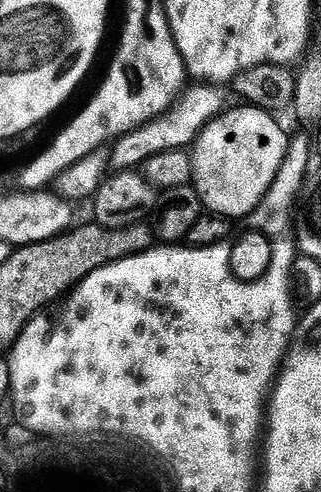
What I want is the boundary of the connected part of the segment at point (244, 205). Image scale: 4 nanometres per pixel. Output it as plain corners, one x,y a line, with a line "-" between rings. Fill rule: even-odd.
239,106
225,110
222,115
209,124
203,133
195,139
191,161
195,171
193,187
201,198
204,209
208,213
222,216
228,221
242,221
250,216
251,211
265,198
271,189
271,183
277,178
277,170
281,170
281,162
287,153
289,132
278,124
272,113
254,106

